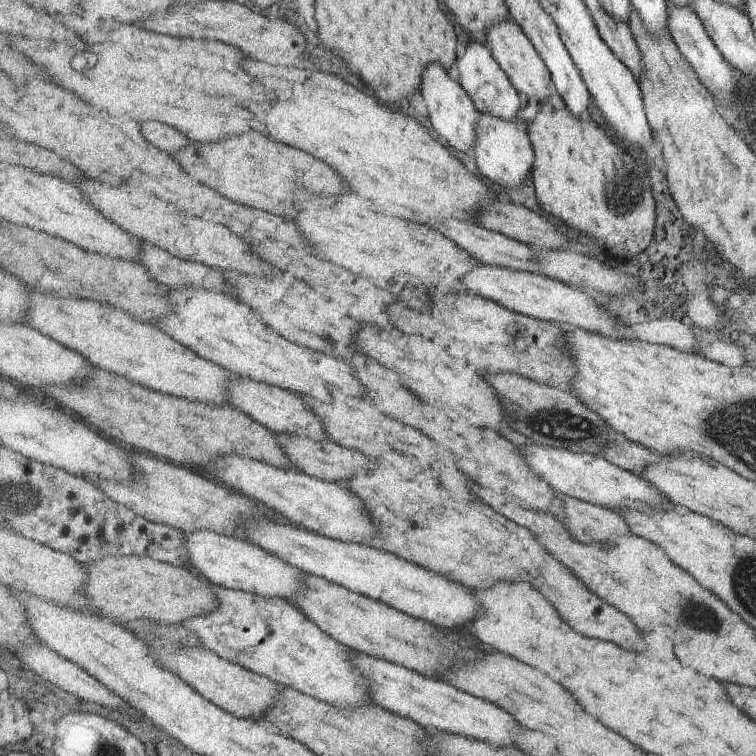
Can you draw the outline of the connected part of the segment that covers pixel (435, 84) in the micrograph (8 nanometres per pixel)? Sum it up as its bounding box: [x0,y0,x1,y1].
[421,64,479,152]

